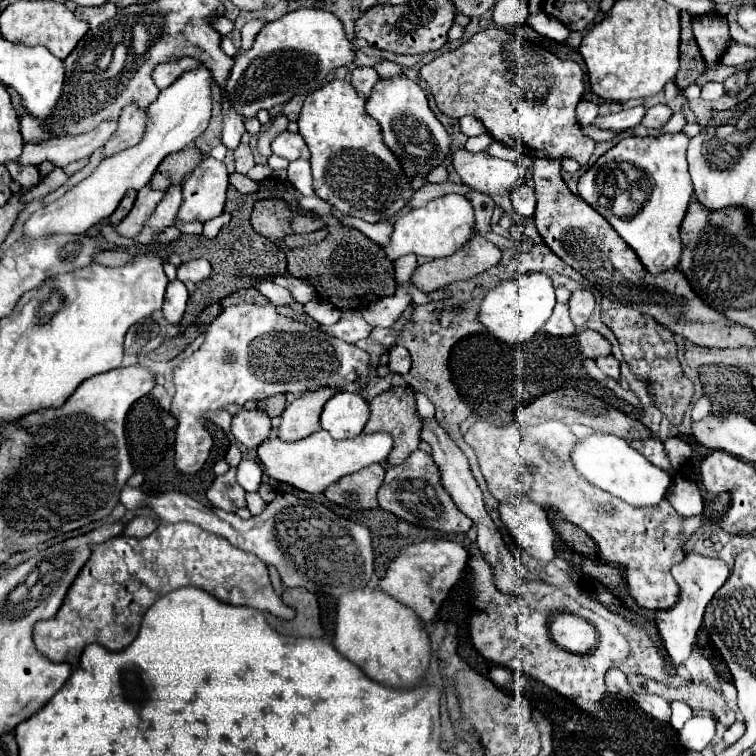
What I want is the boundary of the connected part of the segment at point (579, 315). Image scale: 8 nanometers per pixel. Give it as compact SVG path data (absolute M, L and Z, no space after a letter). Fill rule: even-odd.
M588 288L574 290L572 296L570 296L570 300L568 300L568 306L570 306L572 322L576 326L582 326L582 324L586 324L586 320L594 312L594 294Z

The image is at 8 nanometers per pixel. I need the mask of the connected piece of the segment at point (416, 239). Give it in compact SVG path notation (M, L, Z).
M446 194L436 200L430 200L422 208L414 208L400 216L394 222L394 232L390 246L386 246L386 255L390 260L396 260L404 254L428 256L428 258L444 258L458 250L462 250L474 234L474 208L466 196Z

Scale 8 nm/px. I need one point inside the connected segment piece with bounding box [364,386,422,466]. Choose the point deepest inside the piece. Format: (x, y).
(394, 412)

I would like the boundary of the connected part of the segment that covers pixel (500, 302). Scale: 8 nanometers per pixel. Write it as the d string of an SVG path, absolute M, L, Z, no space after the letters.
M530 272L518 280L506 280L490 290L480 304L478 322L488 330L488 334L498 338L500 342L524 344L546 324L554 310L554 304L556 298L550 278L542 272Z

